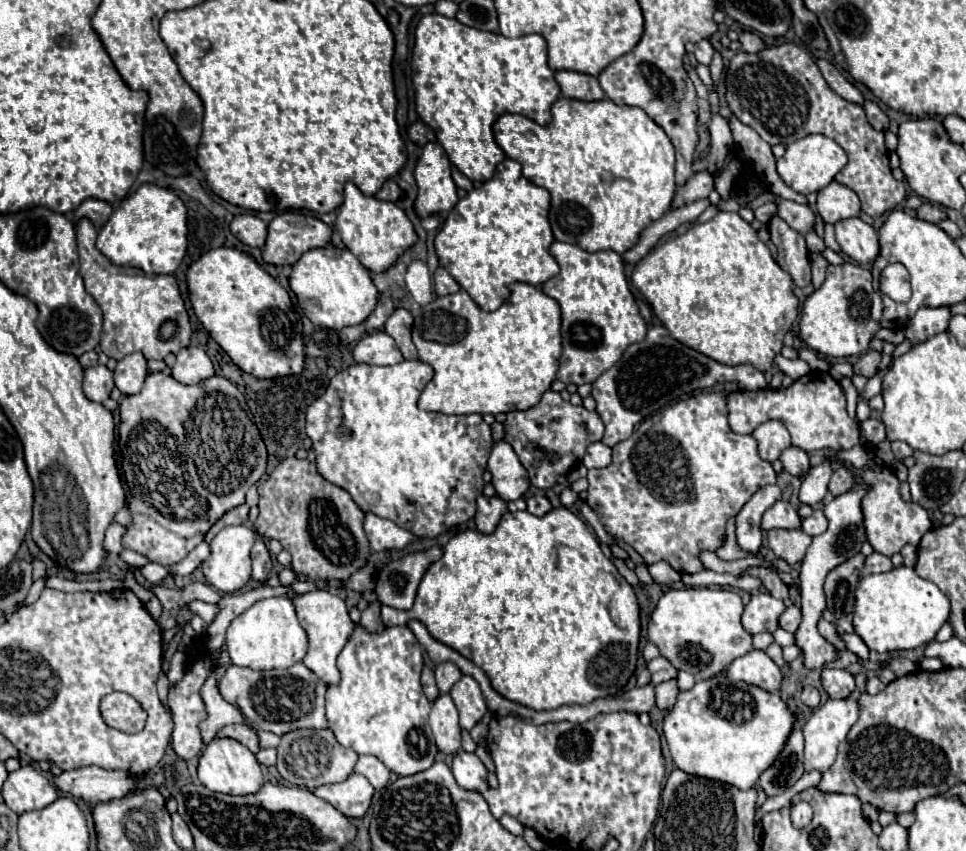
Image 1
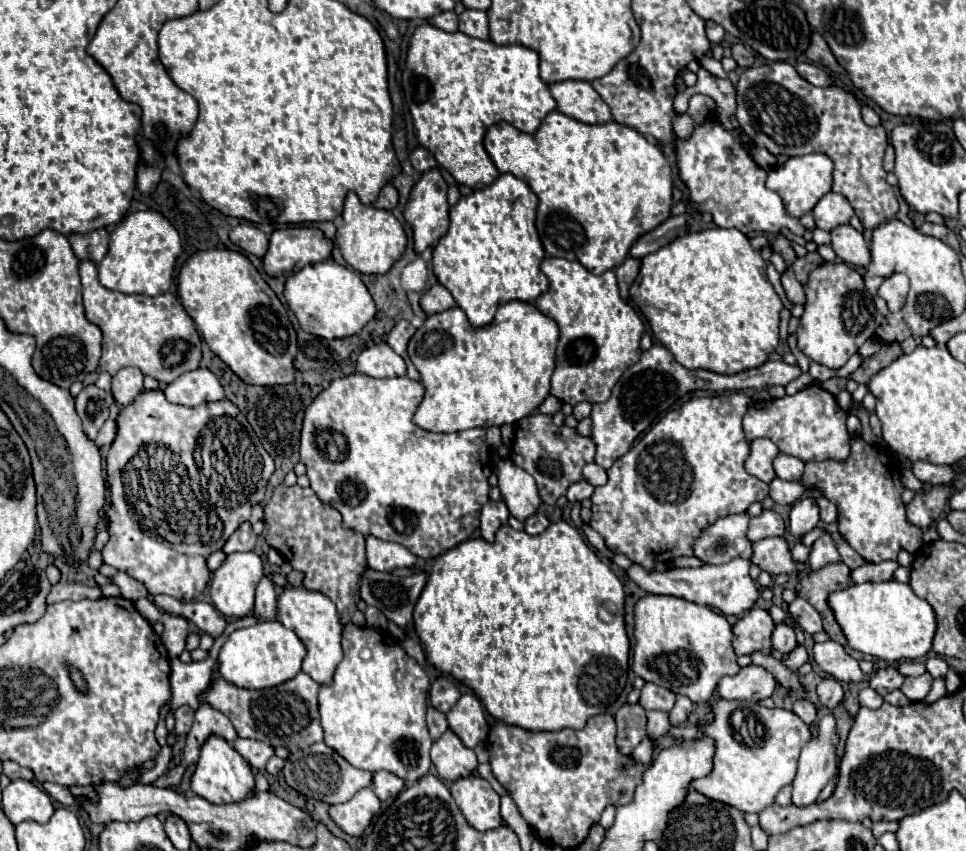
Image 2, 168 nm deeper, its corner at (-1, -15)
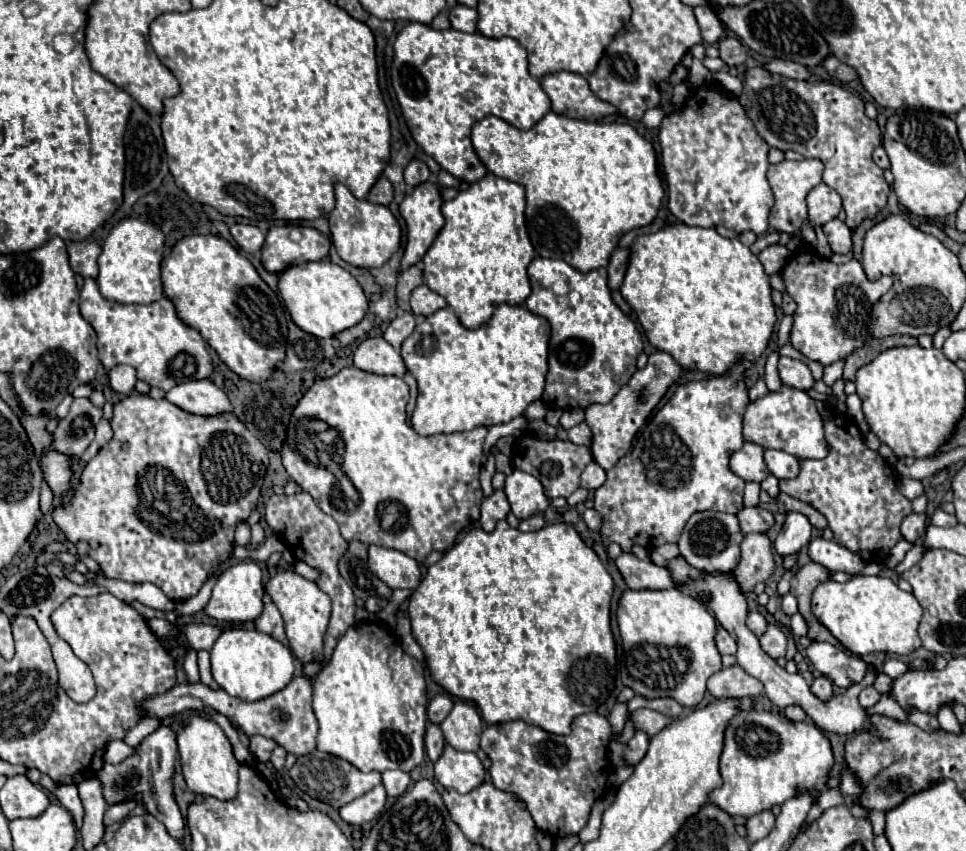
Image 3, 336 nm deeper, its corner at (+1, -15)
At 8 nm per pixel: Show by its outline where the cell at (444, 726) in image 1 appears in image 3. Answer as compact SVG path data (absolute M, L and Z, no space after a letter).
M447 744L443 756L434 763L434 776L443 788L467 794L485 782L487 772L477 754L461 752Z

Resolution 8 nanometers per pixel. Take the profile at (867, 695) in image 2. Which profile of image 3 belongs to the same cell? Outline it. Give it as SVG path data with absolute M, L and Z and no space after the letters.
M867 686L865 690L861 690L861 694L859 694L859 704L863 706L863 708L869 708L869 706L873 706L873 704L877 704L879 702L879 692L873 688L873 686Z

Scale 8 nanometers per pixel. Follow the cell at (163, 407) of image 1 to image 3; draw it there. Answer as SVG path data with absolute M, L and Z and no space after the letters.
M135 390L113 406L113 418L109 420L109 424L113 428L113 438L83 468L81 478L79 478L79 486L75 488L71 500L51 512L53 522L65 534L65 538L71 540L73 544L77 544L77 542L87 542L89 544L89 556L93 560L97 560L97 564L101 566L101 572L103 572L105 578L117 578L117 580L125 580L125 582L151 582L157 588L161 588L165 592L165 596L169 596L173 602L187 600L187 598L191 598L199 592L203 582L219 568L219 564L229 560L229 556L233 552L233 532L235 532L237 524L245 522L247 516L257 506L257 498L259 498L261 486L263 486L263 476L265 476L265 470L267 470L267 464L269 464L267 450L243 426L243 422L239 422L233 414L219 414L219 416L211 416L211 418L195 416L195 414L183 412L181 408L167 402L165 398L163 400L153 400L151 396L139 394Z

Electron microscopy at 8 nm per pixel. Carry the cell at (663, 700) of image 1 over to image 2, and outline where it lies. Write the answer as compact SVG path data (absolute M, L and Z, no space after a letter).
M649 710L647 712L647 736L651 740L667 734L671 730L671 720L669 720L669 712L663 712L663 710Z

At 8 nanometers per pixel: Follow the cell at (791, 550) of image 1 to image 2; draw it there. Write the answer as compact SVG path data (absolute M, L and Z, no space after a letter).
M765 538L757 544L753 544L751 562L761 566L761 570L767 570L769 574L775 574L775 576L807 570L803 562L793 560L791 548L785 542L785 538Z

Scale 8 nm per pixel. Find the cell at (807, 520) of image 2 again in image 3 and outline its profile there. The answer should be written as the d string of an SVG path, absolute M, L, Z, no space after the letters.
M791 512L785 518L785 524L779 532L779 536L773 542L773 548L779 556L791 556L799 552L803 546L807 546L811 540L811 524L803 514Z

